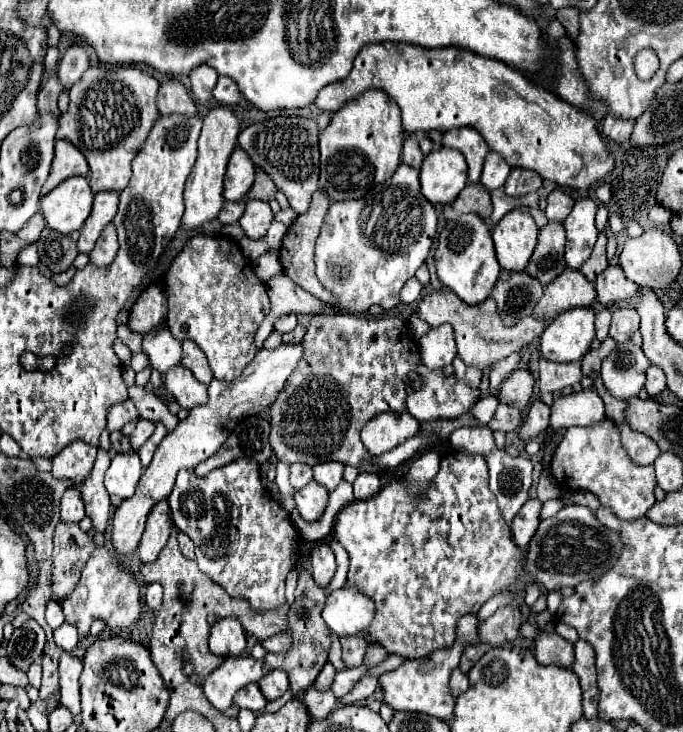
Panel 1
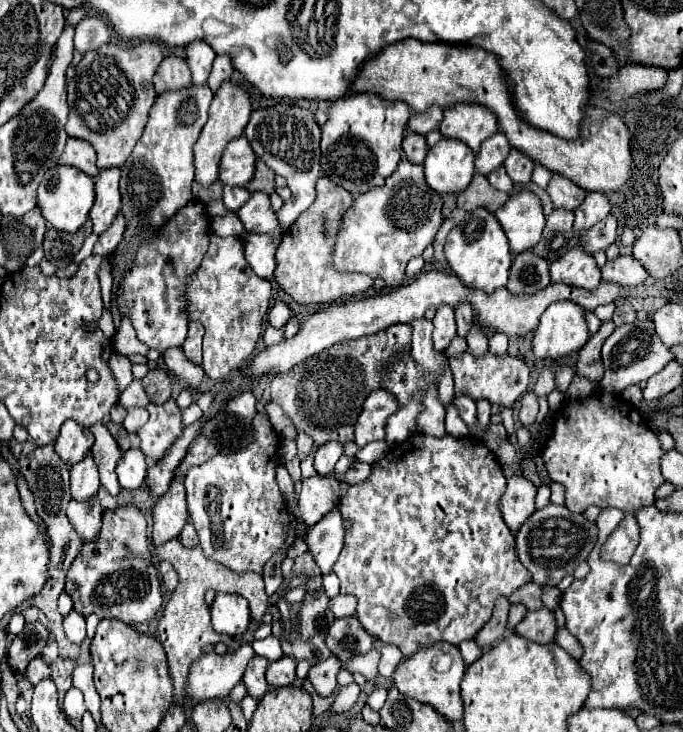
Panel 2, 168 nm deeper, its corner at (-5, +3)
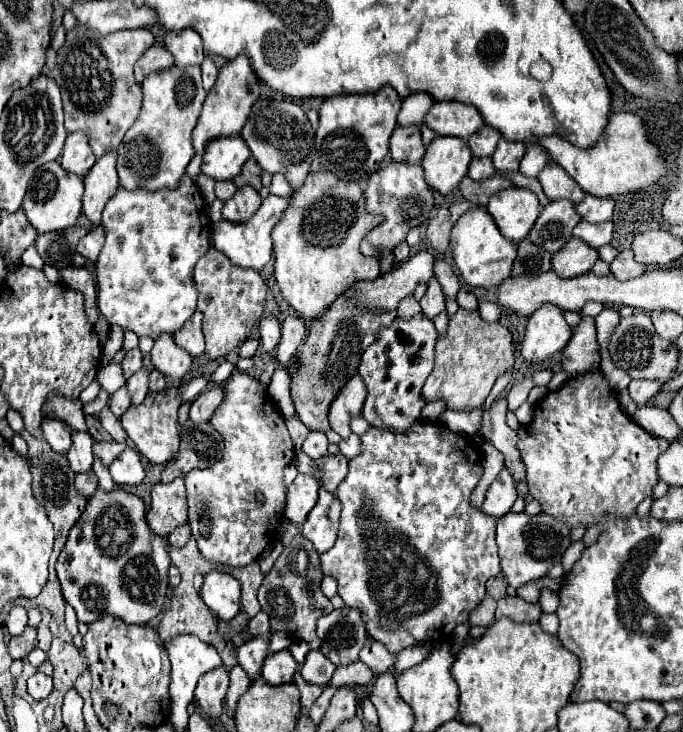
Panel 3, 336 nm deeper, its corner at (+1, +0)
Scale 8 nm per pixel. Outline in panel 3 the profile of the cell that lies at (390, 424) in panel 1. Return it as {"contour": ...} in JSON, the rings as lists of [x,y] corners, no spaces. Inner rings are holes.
{"contour":[[[353,375],[341,387],[337,397],[331,401],[331,405],[329,405],[329,425],[343,439],[347,439],[351,435],[349,421],[351,421],[351,417],[361,415],[365,395],[367,395],[367,391],[365,391],[363,379],[359,375]]]}

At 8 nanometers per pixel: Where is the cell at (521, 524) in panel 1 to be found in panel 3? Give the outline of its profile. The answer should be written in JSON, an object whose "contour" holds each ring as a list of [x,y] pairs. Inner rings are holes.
{"contour":[[[503,469],[499,473],[499,477],[487,489],[487,497],[485,497],[485,503],[483,503],[481,509],[485,509],[487,515],[499,519],[501,515],[509,513],[515,499],[517,499],[515,481],[513,481],[511,473],[507,469]]]}

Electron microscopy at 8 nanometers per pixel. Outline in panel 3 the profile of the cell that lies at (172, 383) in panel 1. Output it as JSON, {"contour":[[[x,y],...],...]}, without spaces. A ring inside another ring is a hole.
{"contour":[[[167,333],[155,339],[151,359],[155,369],[173,381],[181,381],[191,371],[193,365],[193,357],[187,351],[183,351]]]}

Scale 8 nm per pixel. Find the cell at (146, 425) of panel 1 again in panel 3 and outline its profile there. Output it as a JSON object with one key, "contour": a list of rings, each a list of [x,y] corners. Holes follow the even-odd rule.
{"contour":[[[123,385],[123,387],[119,387],[119,389],[111,395],[111,399],[109,399],[109,407],[111,407],[113,415],[121,417],[121,415],[129,409],[129,405],[131,405],[131,397],[129,397],[129,393],[127,393],[127,387]]]}

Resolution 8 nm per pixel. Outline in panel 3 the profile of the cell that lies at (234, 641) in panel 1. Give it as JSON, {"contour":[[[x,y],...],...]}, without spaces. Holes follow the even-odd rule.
{"contour":[[[209,571],[201,587],[201,599],[217,619],[229,621],[241,609],[239,581],[225,571]]]}

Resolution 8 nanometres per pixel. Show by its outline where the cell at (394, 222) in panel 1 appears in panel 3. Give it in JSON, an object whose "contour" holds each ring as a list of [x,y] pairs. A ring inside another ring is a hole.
{"contour":[[[393,161],[387,167],[381,167],[377,173],[369,175],[365,187],[365,201],[369,213],[385,215],[385,221],[375,231],[367,233],[367,239],[373,243],[373,247],[379,247],[379,251],[395,249],[405,239],[405,233],[413,225],[423,221],[423,217],[429,217],[429,211],[433,209],[433,193],[425,181],[423,167],[401,165]]]}

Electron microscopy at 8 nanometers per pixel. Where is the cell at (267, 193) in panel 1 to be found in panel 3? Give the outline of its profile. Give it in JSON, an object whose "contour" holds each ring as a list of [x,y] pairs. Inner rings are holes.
{"contour":[[[251,157],[247,159],[247,163],[243,165],[241,173],[237,175],[237,179],[233,179],[233,183],[237,187],[243,187],[243,185],[251,185],[253,189],[261,189],[261,167],[257,165],[257,161]]]}

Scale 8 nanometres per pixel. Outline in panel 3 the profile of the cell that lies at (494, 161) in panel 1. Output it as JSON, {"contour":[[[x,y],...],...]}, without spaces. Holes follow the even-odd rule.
{"contour":[[[491,125],[479,127],[467,141],[473,151],[473,157],[489,157],[497,147],[499,137],[501,137],[501,133],[497,129],[493,129]]]}

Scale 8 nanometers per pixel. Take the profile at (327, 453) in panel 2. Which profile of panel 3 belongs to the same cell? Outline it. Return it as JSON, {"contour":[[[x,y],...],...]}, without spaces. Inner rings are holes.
{"contour":[[[311,431],[303,443],[303,451],[311,457],[311,459],[321,459],[321,455],[327,453],[327,437],[321,431]]]}

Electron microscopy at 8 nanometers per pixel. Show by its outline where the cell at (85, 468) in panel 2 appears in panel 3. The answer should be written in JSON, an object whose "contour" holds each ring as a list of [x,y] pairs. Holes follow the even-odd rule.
{"contour":[[[71,431],[71,447],[67,451],[67,459],[73,467],[75,473],[81,473],[81,471],[89,471],[89,467],[93,465],[93,439],[89,433],[85,431]]]}

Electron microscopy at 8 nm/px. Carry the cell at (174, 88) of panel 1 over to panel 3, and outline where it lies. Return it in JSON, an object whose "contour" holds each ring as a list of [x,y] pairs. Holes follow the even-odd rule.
{"contour":[[[155,43],[149,51],[145,51],[145,55],[137,61],[135,65],[135,81],[141,83],[145,75],[153,73],[153,71],[161,71],[165,67],[171,67],[175,61],[173,61],[173,55],[169,55],[169,51],[161,45],[161,43]]]}

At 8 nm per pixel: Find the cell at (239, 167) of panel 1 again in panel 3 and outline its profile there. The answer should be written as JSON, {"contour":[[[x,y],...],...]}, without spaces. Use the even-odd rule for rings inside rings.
{"contour":[[[229,135],[229,137],[217,137],[211,139],[203,153],[201,171],[215,181],[233,179],[239,175],[243,163],[249,159],[251,151],[247,143],[241,139],[241,135]]]}

